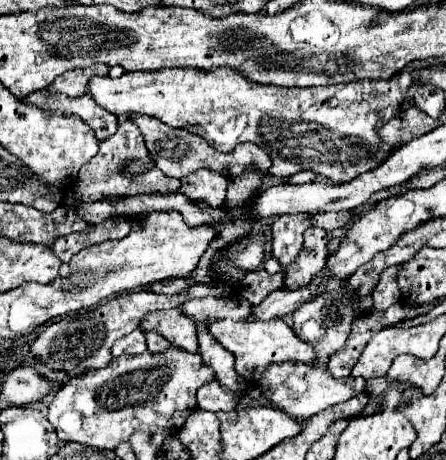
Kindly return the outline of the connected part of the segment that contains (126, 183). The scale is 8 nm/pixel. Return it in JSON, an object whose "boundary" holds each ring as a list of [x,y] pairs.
{"boundary":[[[121,119],[119,127],[117,127],[117,133],[113,137],[105,139],[99,145],[97,155],[79,171],[79,179],[77,179],[77,185],[75,185],[73,193],[79,201],[91,203],[91,201],[97,201],[97,199],[115,201],[115,199],[129,197],[129,195],[141,195],[143,191],[151,191],[151,193],[177,191],[181,181],[165,177],[161,171],[157,171],[157,167],[151,167],[147,173],[137,175],[137,179],[129,179],[127,175],[121,173],[123,165],[127,165],[131,161],[149,161],[149,159],[151,159],[151,155],[149,155],[145,143],[141,139],[141,131],[137,131],[137,125],[131,123],[131,119]]]}

